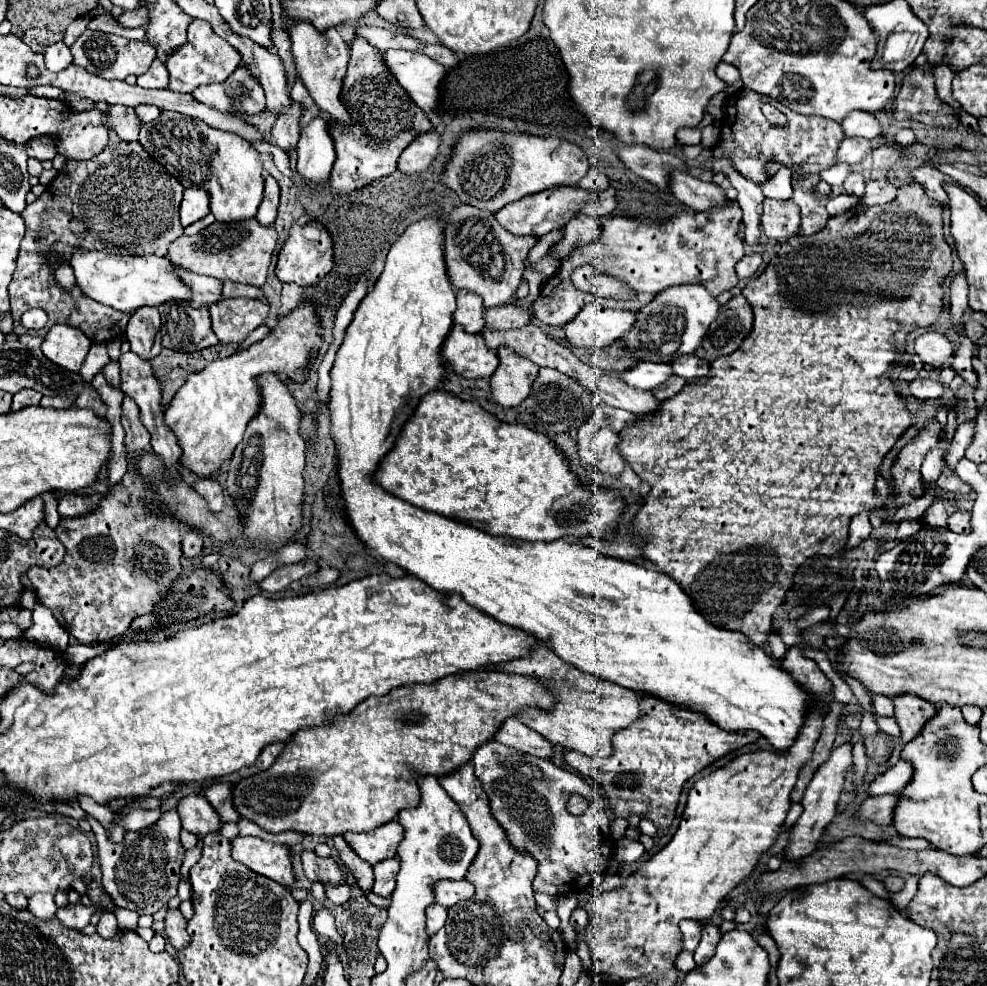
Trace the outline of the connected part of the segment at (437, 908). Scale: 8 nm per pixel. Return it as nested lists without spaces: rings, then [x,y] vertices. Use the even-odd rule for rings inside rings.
[[[431,904],[426,910],[426,931],[429,936],[437,934],[447,920],[447,910],[441,904]]]

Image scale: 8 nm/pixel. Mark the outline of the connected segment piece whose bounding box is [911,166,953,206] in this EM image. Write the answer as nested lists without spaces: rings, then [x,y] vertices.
[[[921,166],[921,168],[911,170],[911,176],[923,186],[923,190],[925,190],[925,194],[929,194],[929,198],[941,202],[941,206],[949,206],[949,196],[945,194],[943,182],[953,182],[953,180],[947,174],[939,172],[937,168],[931,168],[931,166]]]

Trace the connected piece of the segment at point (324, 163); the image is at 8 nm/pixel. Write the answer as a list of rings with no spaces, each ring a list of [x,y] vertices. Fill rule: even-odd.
[[[315,116],[303,130],[297,142],[297,174],[305,182],[325,182],[335,162],[335,144],[329,132],[329,120]]]

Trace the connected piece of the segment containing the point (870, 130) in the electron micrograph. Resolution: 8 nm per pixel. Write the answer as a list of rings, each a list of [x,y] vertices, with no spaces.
[[[853,112],[845,122],[841,122],[845,136],[863,136],[863,138],[877,138],[881,134],[881,124],[875,116],[871,114],[861,114]]]

